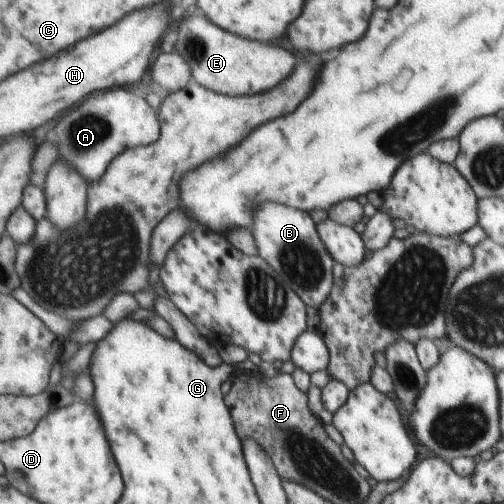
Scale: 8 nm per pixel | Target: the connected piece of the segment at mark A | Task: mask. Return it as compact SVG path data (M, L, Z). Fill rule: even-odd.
M116 87L92 95L79 108L65 114L59 120L55 134L59 160L75 167L89 182L97 182L119 152L157 143L162 136L162 122L159 111L145 98L133 94L131 87Z

